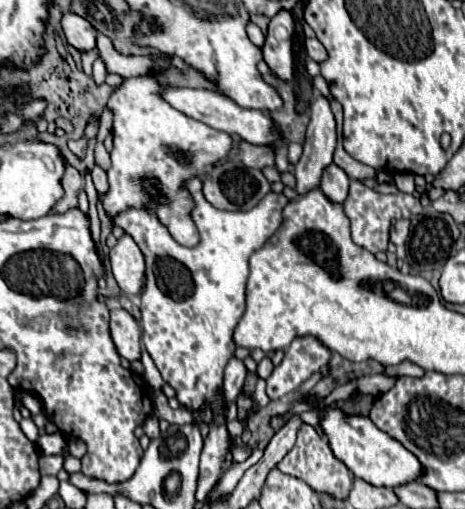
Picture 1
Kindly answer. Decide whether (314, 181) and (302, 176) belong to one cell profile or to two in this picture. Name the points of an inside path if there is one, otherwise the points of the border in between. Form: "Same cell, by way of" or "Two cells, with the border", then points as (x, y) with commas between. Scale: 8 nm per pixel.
Same cell, by way of (307, 181)

